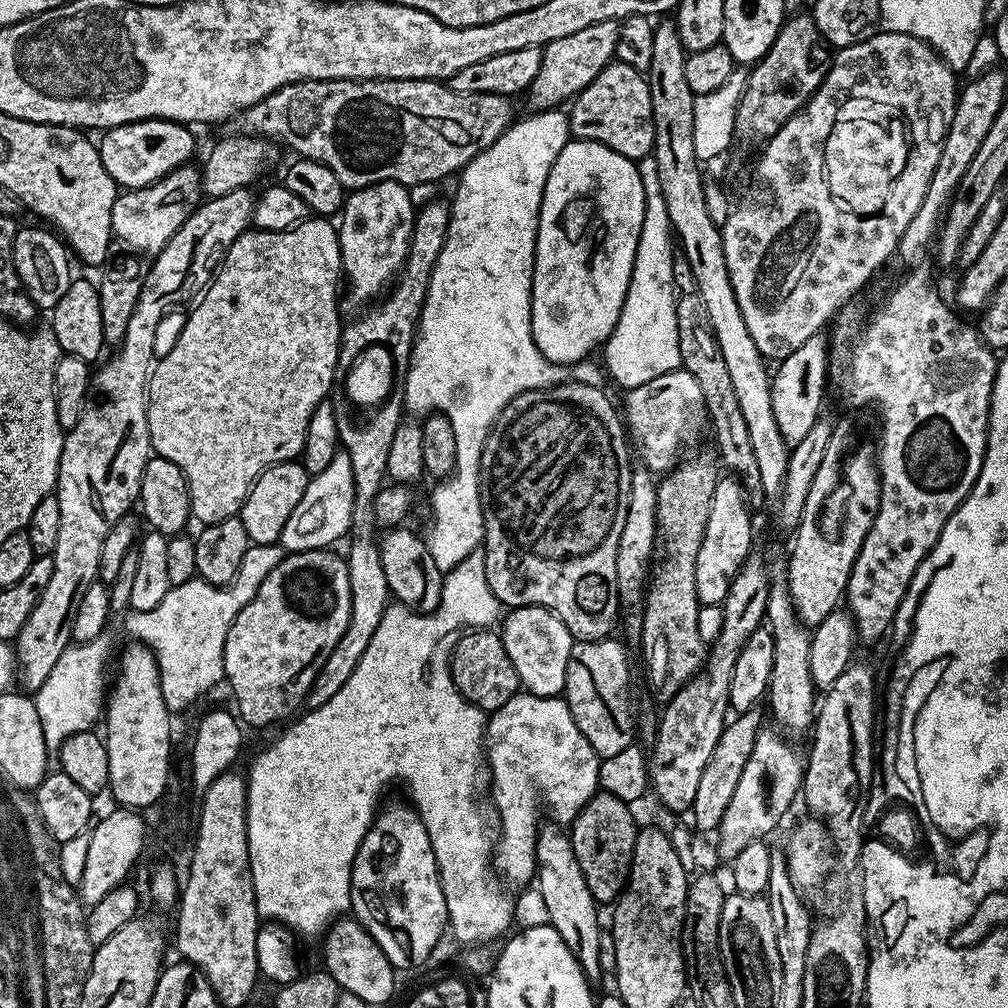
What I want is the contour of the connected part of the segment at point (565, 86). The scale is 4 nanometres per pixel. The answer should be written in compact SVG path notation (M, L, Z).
M614 20L598 22L594 26L586 26L586 30L578 30L578 34L570 34L570 38L558 38L558 42L544 45L540 57L540 69L532 85L526 90L529 109L546 112L567 105L582 89L590 86L594 78L607 64L613 63L616 55L620 24Z

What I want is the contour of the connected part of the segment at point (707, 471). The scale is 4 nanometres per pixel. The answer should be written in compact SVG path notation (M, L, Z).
M682 464L656 485L656 527L662 546L664 542L665 556L660 565L655 565L650 587L642 600L644 621L638 643L644 647L648 680L660 706L672 701L681 686L703 669L706 659L706 645L698 634L701 602L694 586L694 566L718 479L717 465L713 464Z

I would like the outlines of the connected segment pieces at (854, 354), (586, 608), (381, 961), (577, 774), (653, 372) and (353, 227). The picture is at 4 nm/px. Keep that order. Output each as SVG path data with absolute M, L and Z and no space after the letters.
M916 268L904 276L904 281L889 294L884 300L884 305L873 314L864 328L864 333L856 340L852 348L852 335L856 332L856 308L852 302L845 303L839 309L838 319L835 321L836 329L830 335L830 360L833 365L848 364L848 373L845 374L841 390L844 396L860 408L863 404L877 404L880 407L880 448L878 444L878 471L880 473L880 505L876 511L874 522L866 534L866 542L862 542L860 557L854 562L854 570L850 570L848 579L848 591L846 593L846 608L852 617L852 623L856 626L856 635L859 643L872 644L882 636L889 635L892 620L896 616L898 606L914 578L920 563L930 554L930 550L938 542L946 522L958 510L958 506L970 494L978 474L982 470L984 451L988 445L988 415L990 414L990 402L992 401L992 387L996 381L996 365L998 363L997 353L987 348L979 331L968 324L963 324L954 313L948 309L948 304L940 300L940 296L932 286L932 272L928 268Z
M556 384L547 388L535 388L518 394L500 412L500 417L488 431L488 437L482 445L480 463L480 505L484 511L484 565L486 582L501 605L512 606L517 602L527 602L537 608L549 608L550 611L570 630L573 641L607 640L613 635L612 627L617 627L621 615L620 595L618 594L618 538L621 521L618 513L622 508L622 488L620 492L620 451L624 448L626 428L622 416L616 413L612 400L600 388L592 384Z
M340 918L329 927L323 937L323 967L338 982L341 990L362 998L369 1006L384 1004L396 992L397 969L382 954L382 946L374 942L374 938L361 926L355 918Z
M521 690L517 692L514 698L510 698L510 702L506 702L506 706L502 706L496 712L491 713L486 720L486 768L490 773L490 792L492 788L492 804L496 807L496 812L500 815L500 832L498 828L498 839L494 844L494 871L505 885L511 884L529 884L533 883L536 875L536 834L542 823L540 817L540 804L549 812L551 819L561 826L571 825L577 814L586 806L586 802L590 797L595 796L598 791L598 770L600 769L601 757L596 755L594 746L590 746L590 742L586 742L586 738L582 734L582 730L578 730L578 726L574 722L574 718L570 714L570 706L567 700L560 696L536 696L533 692Z
M645 183L644 195L644 221L642 234L636 242L630 286L624 299L622 314L602 348L609 372L618 383L625 384L625 389L628 390L667 372L675 372L681 367L672 265L674 233L667 223L662 222L659 184Z
M387 180L347 193L342 209L344 221L338 224L340 262L346 284L347 280L349 284L349 296L342 300L345 313L355 313L371 305L395 281L404 267L417 213L417 209L412 208L412 196L408 192L411 191L405 185Z

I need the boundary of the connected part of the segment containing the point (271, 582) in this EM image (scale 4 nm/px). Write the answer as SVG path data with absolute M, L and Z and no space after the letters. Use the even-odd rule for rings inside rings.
M319 548L285 555L284 560L266 574L266 582L258 586L258 594L254 594L238 618L234 618L226 634L224 674L226 684L232 687L239 719L256 728L287 721L287 716L307 701L318 670L328 660L330 650L338 646L338 638L342 638L349 618L350 574L347 559L341 553L339 556L336 550Z

